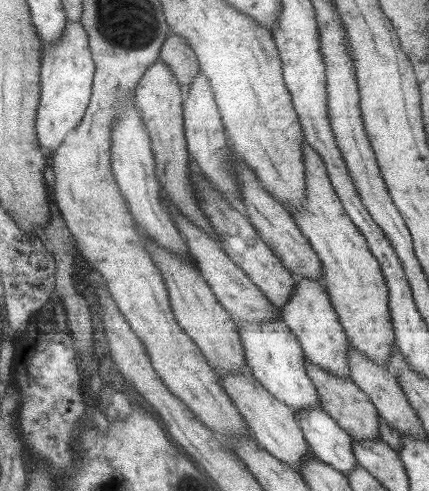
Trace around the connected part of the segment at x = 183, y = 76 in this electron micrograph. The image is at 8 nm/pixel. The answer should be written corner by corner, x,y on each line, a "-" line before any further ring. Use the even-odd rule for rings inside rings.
173,33
164,45
162,57
176,73
180,83
186,92
192,89
196,77
200,75
200,57
190,43
177,33

